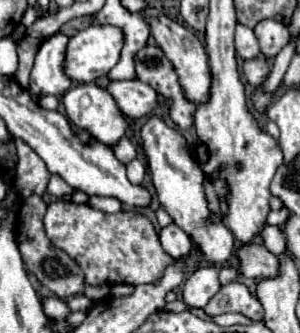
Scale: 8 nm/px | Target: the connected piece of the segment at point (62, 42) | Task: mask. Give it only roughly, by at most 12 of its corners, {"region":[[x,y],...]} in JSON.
{"region":[[68,36],[46,38],[36,54],[28,94],[62,96]]}

